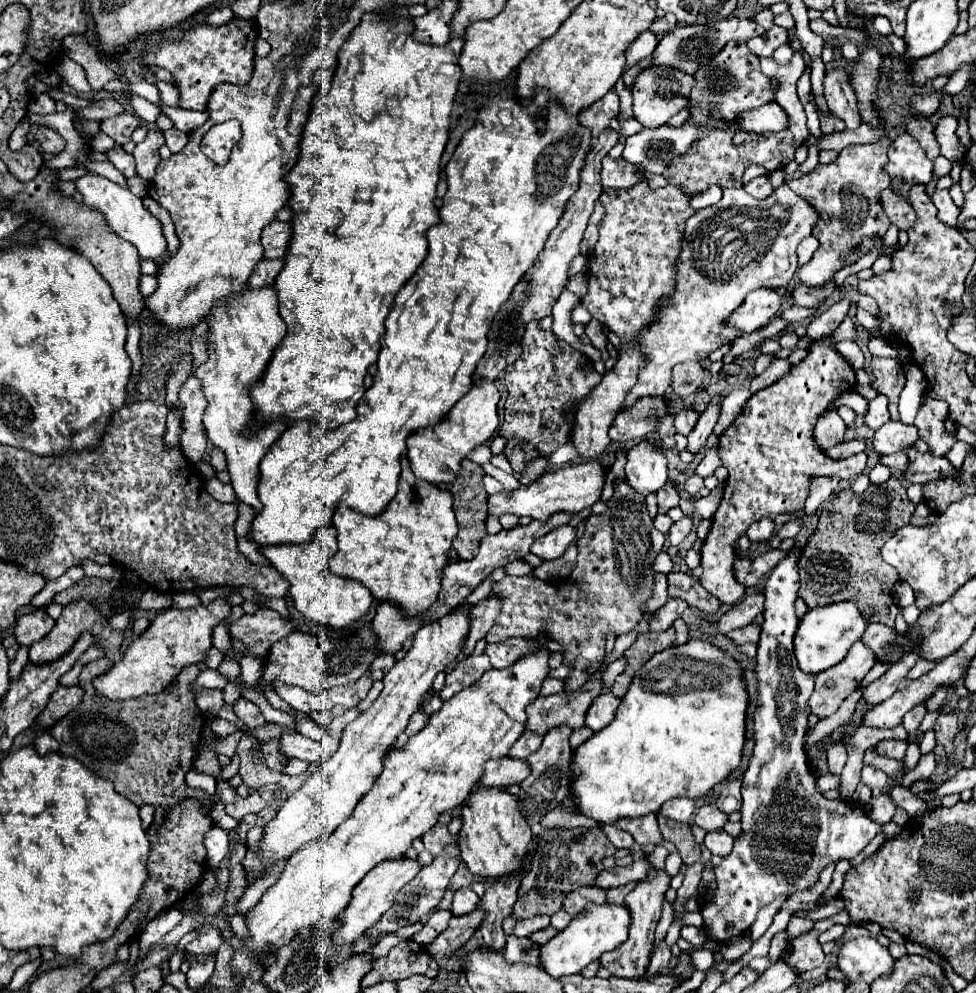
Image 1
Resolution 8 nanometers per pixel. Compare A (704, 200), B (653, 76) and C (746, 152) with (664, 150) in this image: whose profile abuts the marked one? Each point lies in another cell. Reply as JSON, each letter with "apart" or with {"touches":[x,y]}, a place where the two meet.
{"A":"apart","B":{"touches":[654,127]},"C":{"touches":[672,157]}}

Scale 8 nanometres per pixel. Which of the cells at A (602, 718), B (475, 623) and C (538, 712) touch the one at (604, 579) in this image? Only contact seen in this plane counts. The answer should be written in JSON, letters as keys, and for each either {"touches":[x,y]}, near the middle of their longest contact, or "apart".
{"A":"apart","B":{"touches":[497,614]},"C":{"touches":[577,688]}}

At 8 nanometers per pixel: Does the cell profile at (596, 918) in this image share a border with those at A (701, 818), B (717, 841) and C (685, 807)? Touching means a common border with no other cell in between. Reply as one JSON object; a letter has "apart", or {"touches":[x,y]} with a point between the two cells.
{"A":"apart","B":"apart","C":"apart"}

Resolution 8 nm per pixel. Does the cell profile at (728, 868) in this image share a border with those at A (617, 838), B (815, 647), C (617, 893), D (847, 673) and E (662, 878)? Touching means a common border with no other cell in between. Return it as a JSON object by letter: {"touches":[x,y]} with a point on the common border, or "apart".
{"A":"apart","B":{"touches":[795,656]},"C":"apart","D":{"touches":[810,694]},"E":"apart"}

